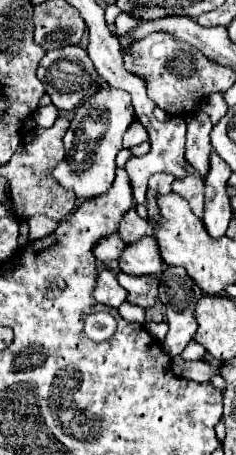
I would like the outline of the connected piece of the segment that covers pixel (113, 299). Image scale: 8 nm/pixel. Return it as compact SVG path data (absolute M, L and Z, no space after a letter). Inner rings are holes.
M100 270L98 278L96 278L96 290L94 290L94 298L100 304L118 308L124 300L126 300L126 290L118 284L116 274L110 270Z

